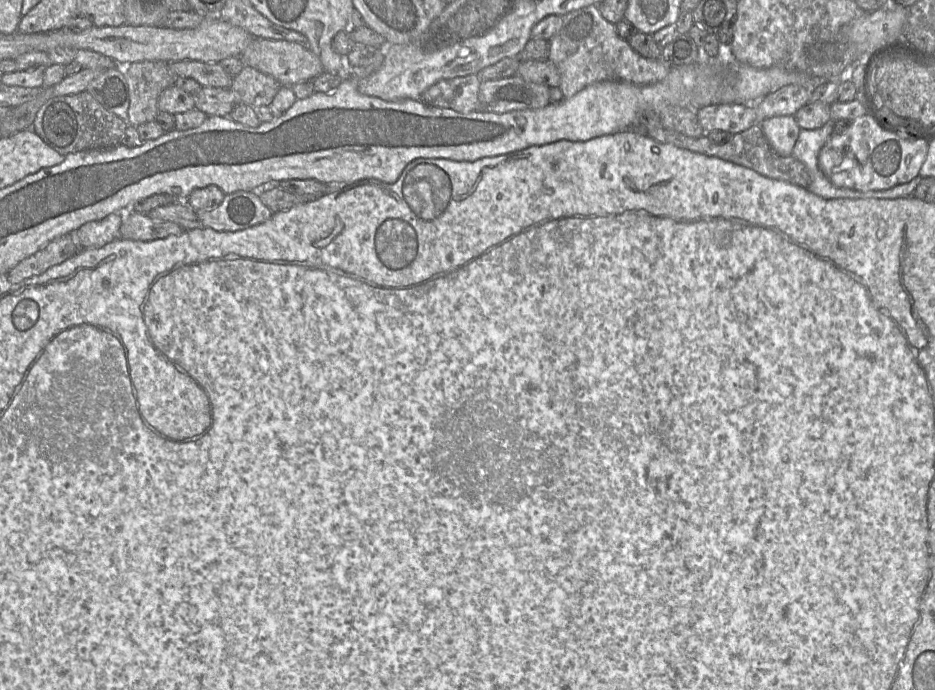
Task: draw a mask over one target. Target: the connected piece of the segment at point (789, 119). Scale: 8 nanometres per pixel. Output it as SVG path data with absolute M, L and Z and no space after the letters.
M793 115L775 116L759 124L771 147L782 156L792 154L801 127Z

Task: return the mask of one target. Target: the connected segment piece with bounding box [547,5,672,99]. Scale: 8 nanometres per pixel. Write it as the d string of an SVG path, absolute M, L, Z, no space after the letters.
M590 5L562 16L562 26L548 40L548 58L560 73L560 90L564 99L601 81L623 81L634 85L651 85L662 81L671 66L660 59L647 59L635 52L628 41L619 37L615 25L607 21L597 5Z

